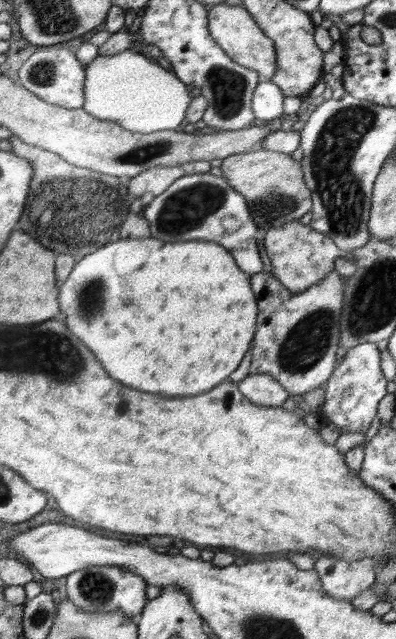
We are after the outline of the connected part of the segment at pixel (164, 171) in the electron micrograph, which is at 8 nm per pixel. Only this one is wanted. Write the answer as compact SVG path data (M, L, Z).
M208 160L187 162L175 166L155 166L149 171L143 171L137 176L129 177L127 191L133 199L140 198L141 202L145 204L163 193L182 176L209 173L210 169L211 164Z

